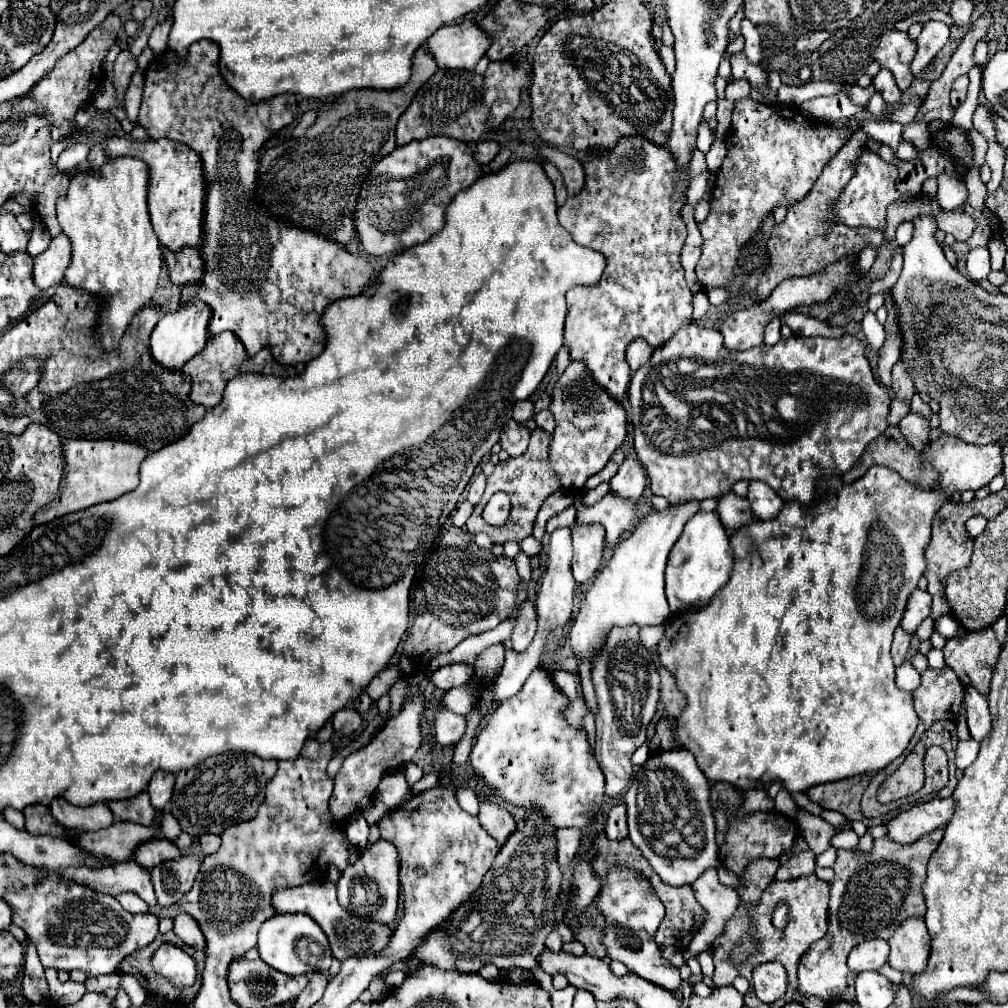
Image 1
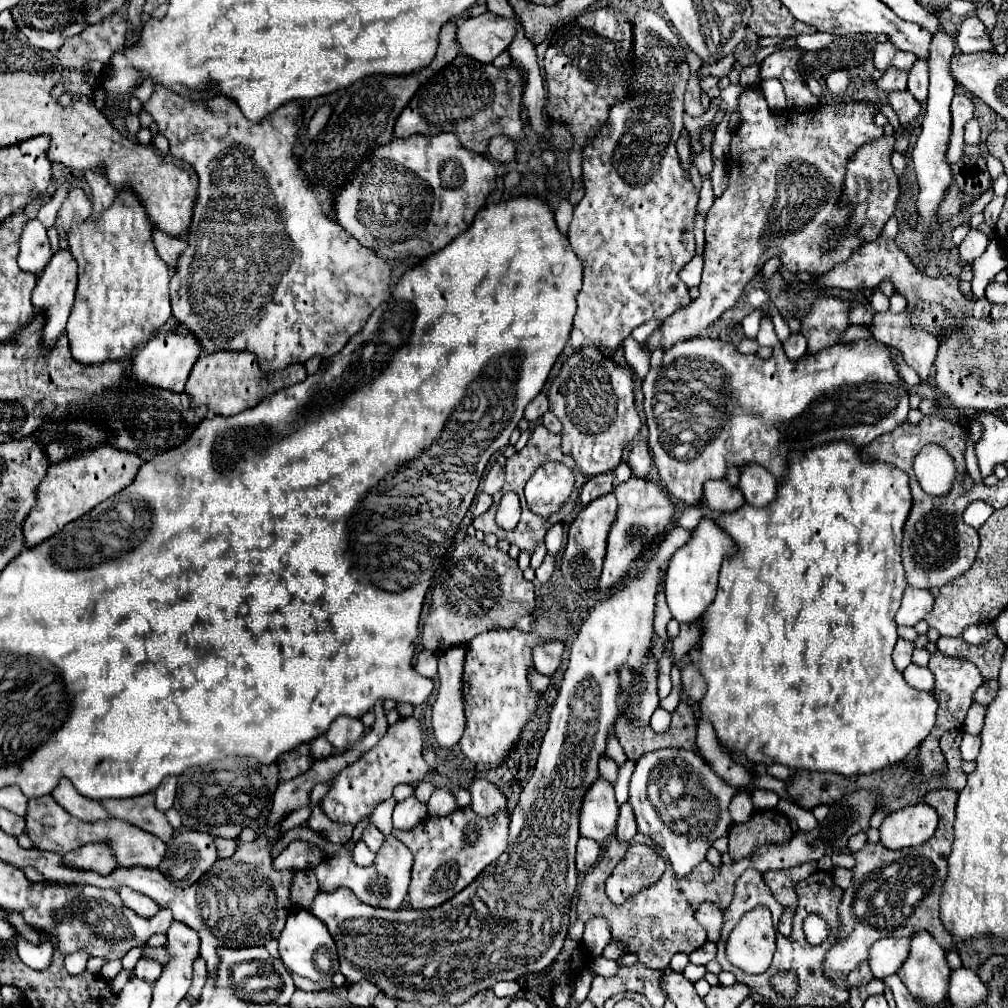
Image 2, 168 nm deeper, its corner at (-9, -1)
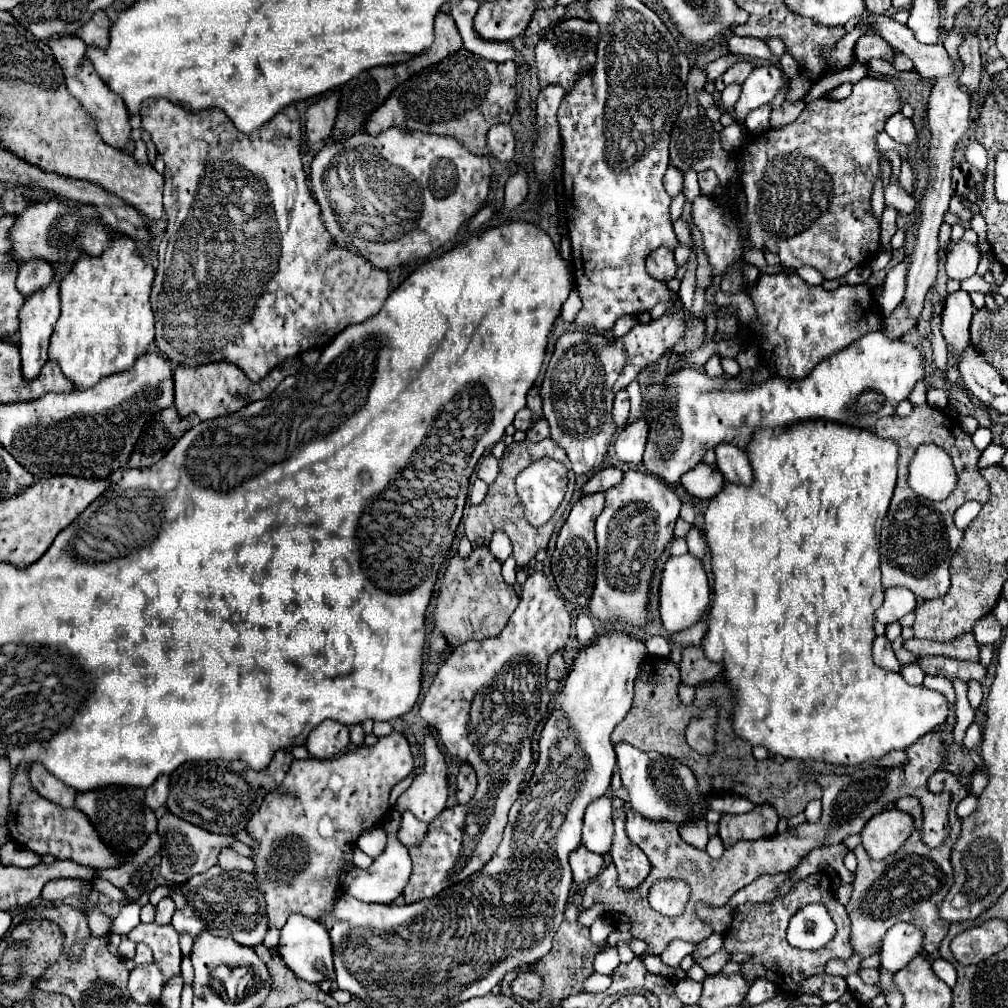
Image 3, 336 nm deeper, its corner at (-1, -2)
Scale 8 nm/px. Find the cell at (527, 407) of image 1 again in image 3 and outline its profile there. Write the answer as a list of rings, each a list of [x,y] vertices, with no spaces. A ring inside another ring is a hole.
[[[536,386],[528,392],[528,408],[530,408],[534,414],[540,414],[540,412],[542,412],[542,398],[540,398],[540,392],[538,392]]]

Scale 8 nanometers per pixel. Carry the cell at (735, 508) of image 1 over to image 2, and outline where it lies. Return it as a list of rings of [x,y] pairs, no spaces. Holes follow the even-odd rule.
[[[726,479],[722,481],[706,481],[704,485],[706,505],[714,511],[734,511],[744,505],[744,495],[738,487],[732,487]]]

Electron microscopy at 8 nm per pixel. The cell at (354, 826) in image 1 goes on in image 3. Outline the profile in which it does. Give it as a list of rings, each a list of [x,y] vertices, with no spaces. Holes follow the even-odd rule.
[[[372,826],[372,828],[368,828],[368,830],[358,838],[356,846],[358,846],[364,854],[376,858],[378,854],[382,854],[382,850],[384,850],[384,846],[386,846],[386,832],[382,830],[382,826]]]

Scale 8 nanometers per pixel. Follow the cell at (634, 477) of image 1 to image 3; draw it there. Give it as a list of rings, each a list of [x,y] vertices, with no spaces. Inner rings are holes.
[[[644,418],[636,420],[634,424],[628,424],[624,430],[620,430],[620,434],[614,442],[616,456],[624,464],[640,464],[642,454],[644,454],[646,436],[648,436],[648,424]]]

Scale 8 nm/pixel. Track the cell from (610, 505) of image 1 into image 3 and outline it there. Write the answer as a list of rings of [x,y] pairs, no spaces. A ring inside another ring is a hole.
[[[626,470],[624,480],[606,490],[606,508],[596,520],[596,586],[588,602],[592,616],[602,622],[626,622],[634,628],[646,626],[652,570],[664,548],[674,538],[674,522],[680,514],[680,506],[682,502],[672,488],[652,474],[638,470]]]

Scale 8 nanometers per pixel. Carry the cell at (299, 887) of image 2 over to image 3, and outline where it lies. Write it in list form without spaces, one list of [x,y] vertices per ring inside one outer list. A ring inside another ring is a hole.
[[[392,732],[378,738],[374,746],[358,746],[330,760],[294,760],[282,786],[270,792],[260,810],[248,822],[248,834],[260,842],[254,850],[256,884],[266,898],[266,914],[270,928],[282,928],[290,914],[304,914],[308,918],[320,918],[332,908],[338,896],[338,870],[346,860],[352,860],[352,844],[370,826],[382,824],[392,788],[414,770],[414,758],[408,740],[400,732]]]

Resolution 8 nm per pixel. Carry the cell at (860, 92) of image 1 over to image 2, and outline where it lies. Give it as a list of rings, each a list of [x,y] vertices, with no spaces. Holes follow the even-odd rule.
[[[888,69],[882,79],[876,81],[876,87],[882,91],[898,91],[898,89],[906,89],[906,79],[908,73],[902,69]]]

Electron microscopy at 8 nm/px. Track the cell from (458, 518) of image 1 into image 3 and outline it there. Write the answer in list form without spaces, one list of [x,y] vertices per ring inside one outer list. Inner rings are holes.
[[[476,480],[476,482],[472,484],[472,490],[470,490],[470,496],[468,496],[468,502],[470,502],[472,506],[478,506],[478,504],[484,500],[486,490],[488,490],[488,486],[486,486],[482,480]]]

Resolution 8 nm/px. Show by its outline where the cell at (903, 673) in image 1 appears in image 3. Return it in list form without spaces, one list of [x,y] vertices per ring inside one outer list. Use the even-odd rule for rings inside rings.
[[[908,664],[908,666],[902,666],[900,674],[904,676],[904,680],[912,686],[920,686],[922,680],[924,680],[924,674],[922,674],[922,668],[918,664]]]

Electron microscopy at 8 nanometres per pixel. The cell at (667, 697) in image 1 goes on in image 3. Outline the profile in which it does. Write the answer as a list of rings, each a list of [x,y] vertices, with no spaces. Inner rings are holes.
[[[688,646],[682,650],[682,662],[680,662],[680,674],[682,682],[688,686],[696,686],[702,682],[710,682],[718,672],[722,670],[720,664],[714,664],[706,660],[700,646]]]

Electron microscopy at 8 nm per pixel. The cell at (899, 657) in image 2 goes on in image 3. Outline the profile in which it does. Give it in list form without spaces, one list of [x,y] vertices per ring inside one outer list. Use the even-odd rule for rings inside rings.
[[[878,636],[874,640],[874,646],[872,646],[872,654],[874,654],[874,662],[876,666],[884,668],[884,670],[890,670],[890,672],[900,672],[902,664],[898,662],[894,650],[892,650],[892,644],[886,636]]]

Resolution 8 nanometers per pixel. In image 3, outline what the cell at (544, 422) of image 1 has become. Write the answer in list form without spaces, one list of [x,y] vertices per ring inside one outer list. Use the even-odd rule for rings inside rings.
[[[540,418],[540,420],[536,420],[536,422],[532,424],[532,428],[528,430],[528,440],[530,440],[530,442],[540,442],[540,440],[548,438],[548,434],[550,434],[550,426],[548,426],[546,418]]]

